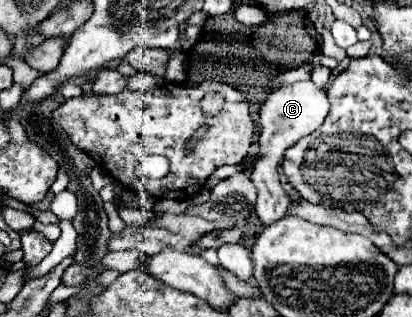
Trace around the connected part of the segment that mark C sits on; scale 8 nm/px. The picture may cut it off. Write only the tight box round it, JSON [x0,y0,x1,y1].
[251,81,329,225]

